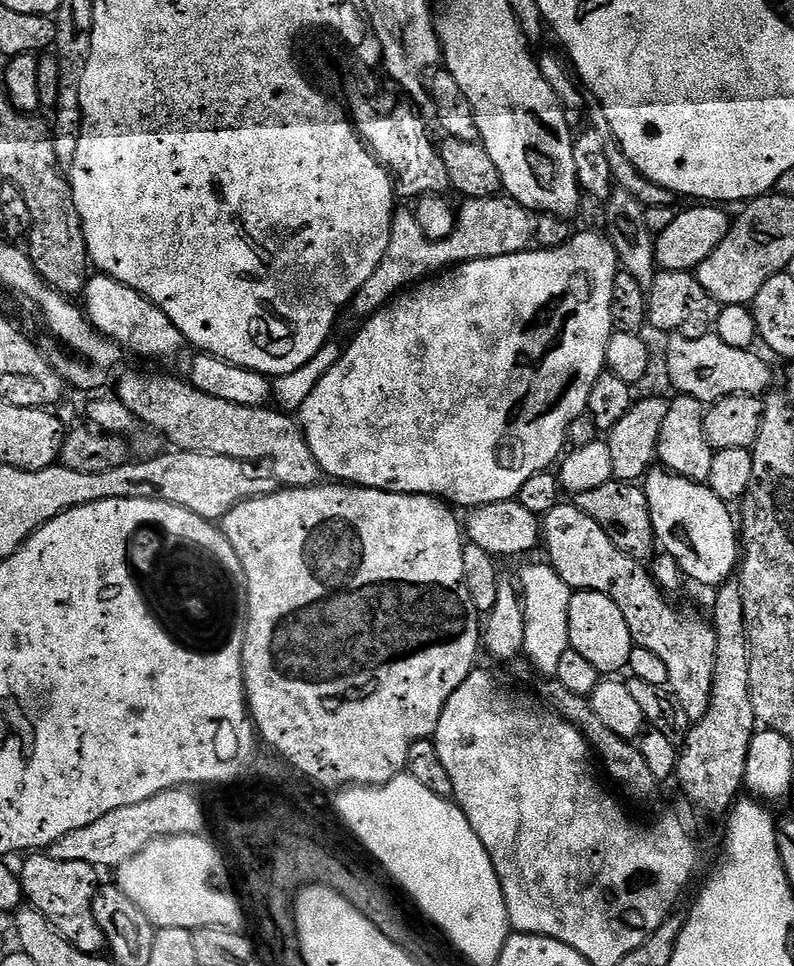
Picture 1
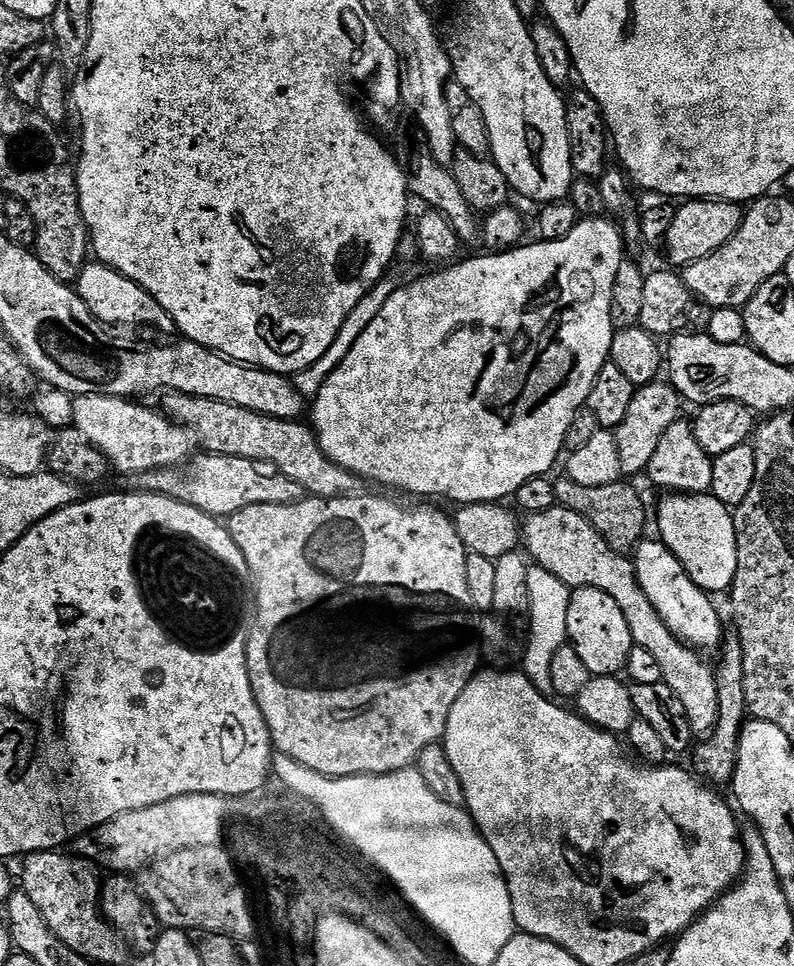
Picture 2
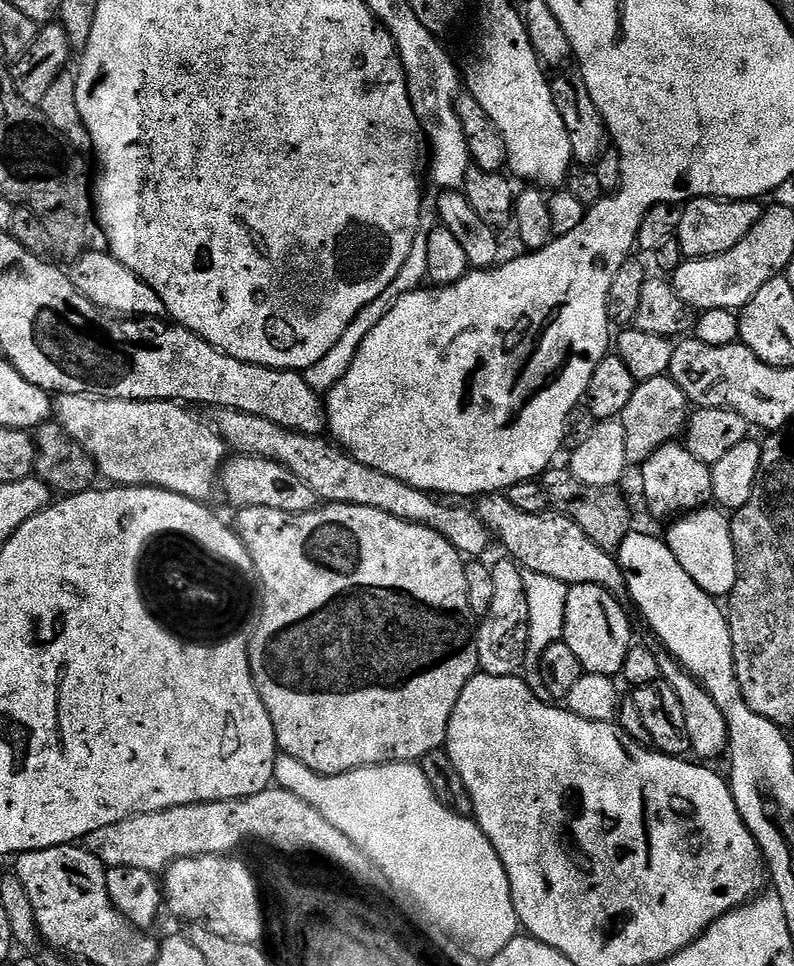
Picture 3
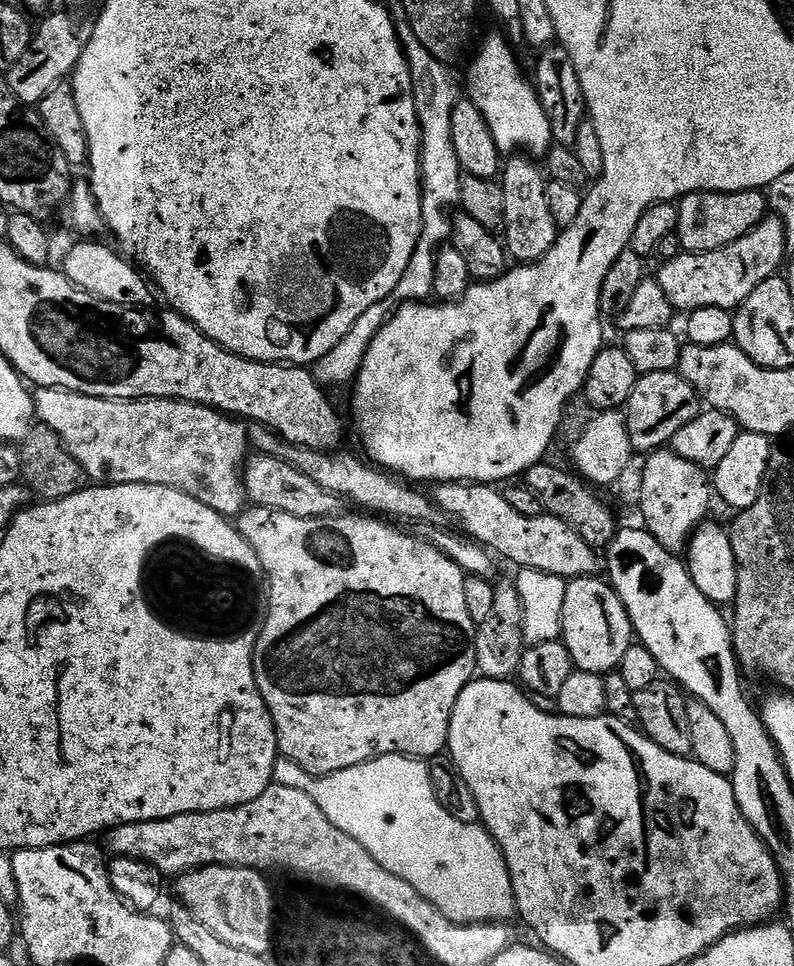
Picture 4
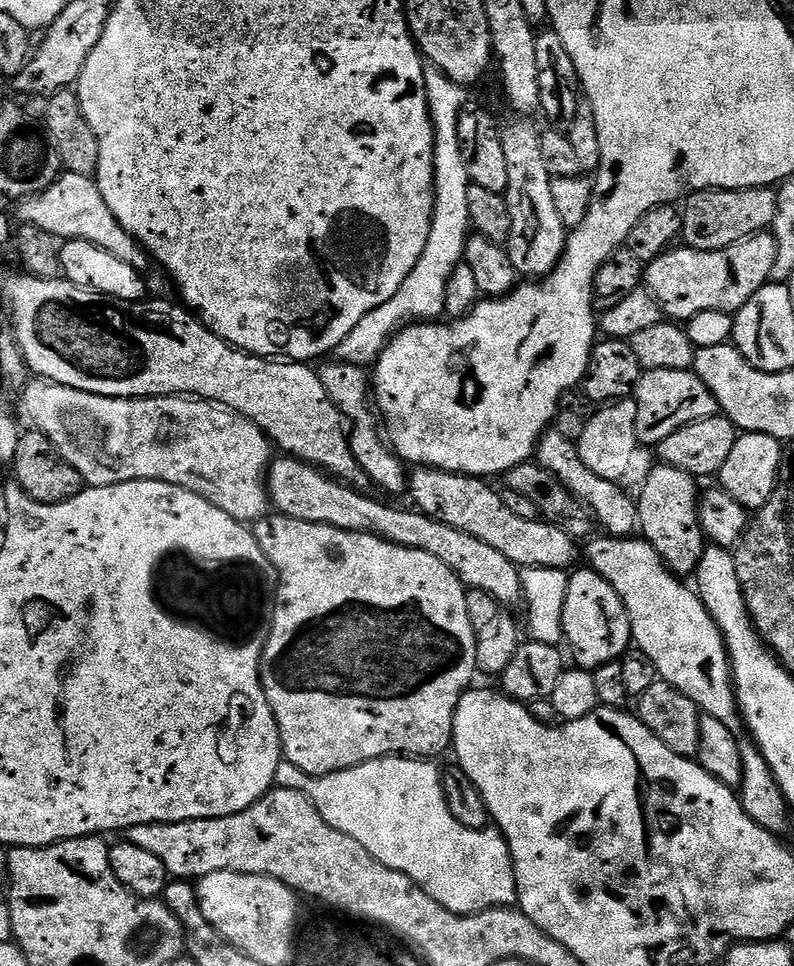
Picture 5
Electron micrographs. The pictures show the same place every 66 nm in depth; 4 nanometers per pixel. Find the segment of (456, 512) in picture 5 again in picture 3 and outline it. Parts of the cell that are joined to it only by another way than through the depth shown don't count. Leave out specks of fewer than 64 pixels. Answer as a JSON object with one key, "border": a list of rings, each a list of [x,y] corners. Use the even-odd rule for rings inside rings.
{"border":[[[489,494],[479,501],[480,521],[488,527],[493,537],[500,539],[507,555],[524,572],[546,574],[546,578],[558,578],[567,584],[593,584],[602,586],[613,596],[625,595],[624,575],[615,555],[602,550],[582,531],[582,526],[570,518],[549,510],[542,514],[522,514],[515,506],[510,506],[507,495]]]}

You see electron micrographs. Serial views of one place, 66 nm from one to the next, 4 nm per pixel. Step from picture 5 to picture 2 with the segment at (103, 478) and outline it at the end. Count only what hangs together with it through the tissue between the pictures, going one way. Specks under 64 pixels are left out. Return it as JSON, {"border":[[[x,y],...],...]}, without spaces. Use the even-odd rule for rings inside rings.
{"border":[[[77,396],[73,399],[72,423],[99,455],[101,452],[118,471],[132,478],[150,470],[183,465],[193,455],[194,449],[194,440],[188,429],[180,427],[163,411],[155,412],[140,404],[143,403],[123,396]]]}

